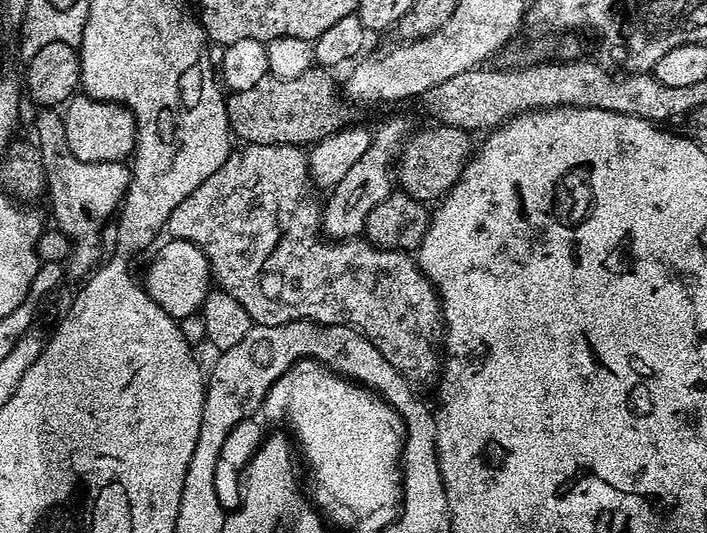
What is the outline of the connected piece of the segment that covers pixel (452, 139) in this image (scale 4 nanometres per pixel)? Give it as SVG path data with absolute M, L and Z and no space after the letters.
M439 122L431 126L433 128L420 128L416 133L413 131L405 139L398 155L399 191L423 202L435 201L455 186L457 180L463 176L464 165L468 163L474 148L474 140L472 144L471 138L468 137L471 135L465 129Z

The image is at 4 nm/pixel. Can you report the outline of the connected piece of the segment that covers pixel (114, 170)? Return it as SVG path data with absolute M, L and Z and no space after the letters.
M52 106L38 111L34 138L45 168L46 198L50 200L55 227L71 241L66 259L67 277L79 281L85 279L101 259L101 233L123 203L131 180L131 167L125 161L80 161L69 148L63 113Z

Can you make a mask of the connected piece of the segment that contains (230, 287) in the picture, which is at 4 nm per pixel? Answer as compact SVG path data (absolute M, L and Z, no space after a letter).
M250 143L240 147L228 155L226 162L222 162L222 166L218 166L218 170L214 170L214 174L210 174L210 178L206 178L206 182L202 182L202 186L198 186L194 194L190 194L190 198L178 202L166 225L167 235L173 240L190 242L203 250L215 283L217 280L220 283L217 285L223 291L229 292L235 300L242 302L246 314L250 314L250 318L256 324L278 326L288 324L292 320L310 320L313 324L347 324L371 340L386 358L386 362L390 362L390 366L394 366L394 370L402 373L413 385L421 386L420 384L426 383L427 380L435 381L442 367L442 305L436 294L436 287L424 277L415 259L409 253L407 256L400 248L377 248L367 238L340 238L335 242L322 238L321 205L317 203L310 205L309 208L300 208L304 204L308 186L310 187L309 157L303 147L295 144Z

